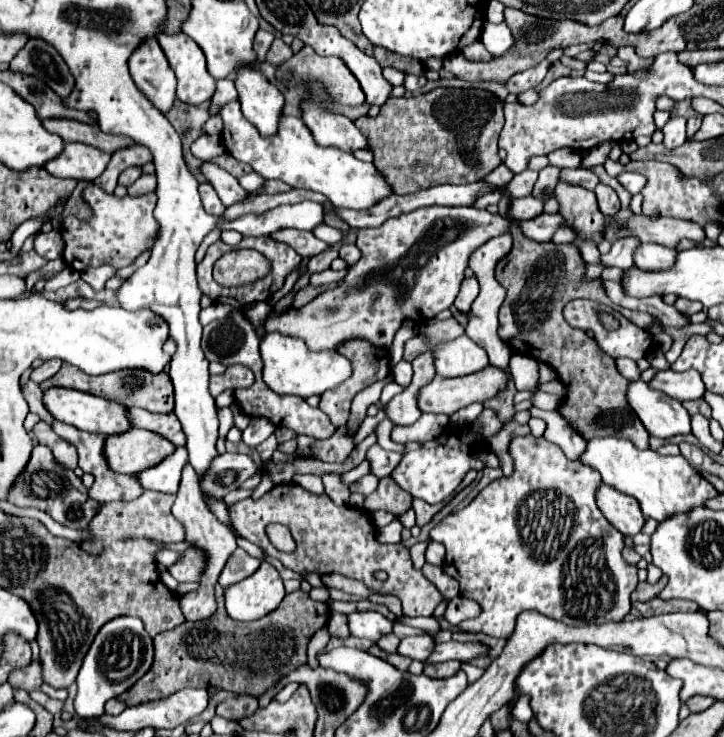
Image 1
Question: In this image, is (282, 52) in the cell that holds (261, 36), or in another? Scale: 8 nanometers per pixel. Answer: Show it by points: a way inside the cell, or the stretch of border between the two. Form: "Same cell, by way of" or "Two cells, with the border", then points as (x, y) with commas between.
Two cells, with the border (265, 60), (266, 55), (268, 54), (270, 47), (272, 46), (272, 43), (277, 39), (277, 35)

